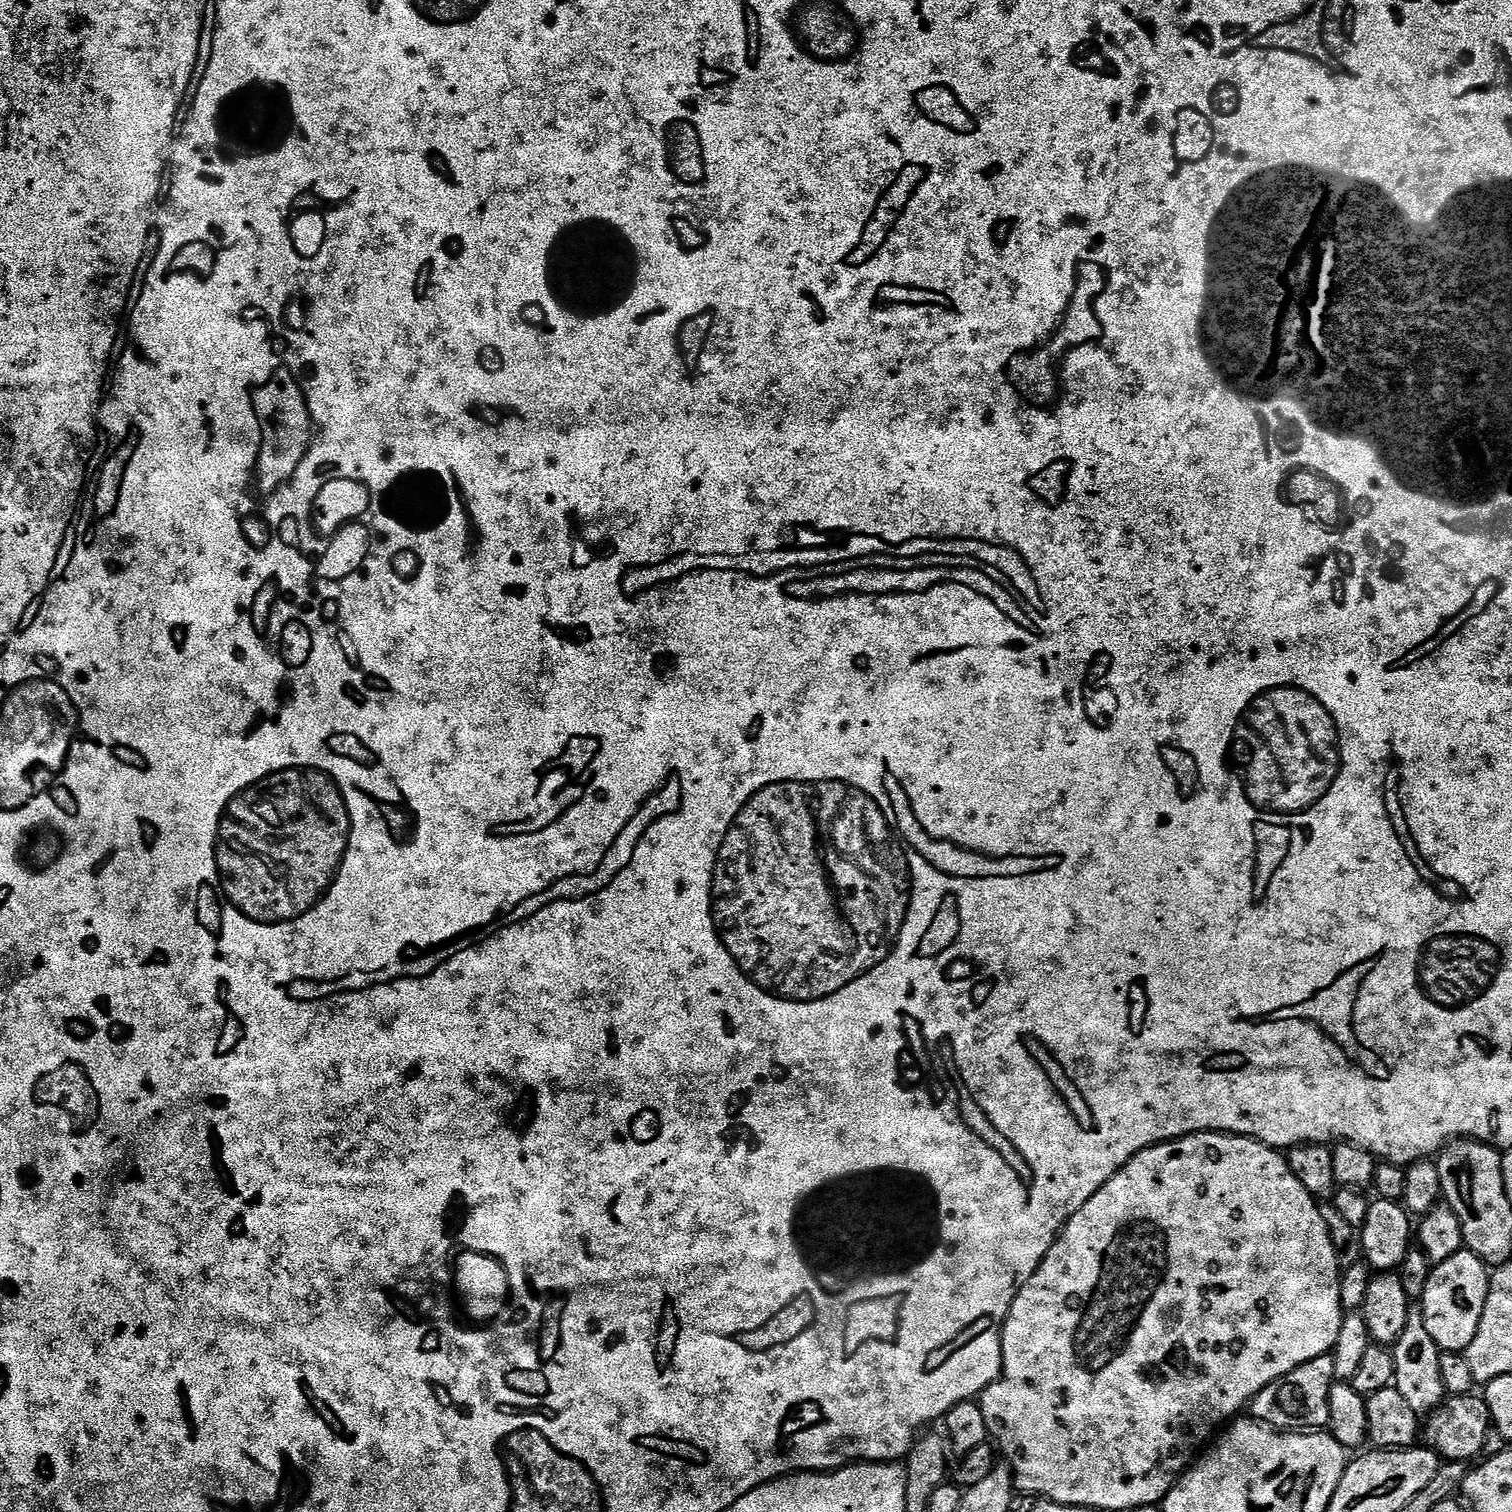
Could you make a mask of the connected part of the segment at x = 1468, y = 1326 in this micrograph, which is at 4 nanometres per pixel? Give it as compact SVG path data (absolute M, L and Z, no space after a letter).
M1462 1250L1446 1262L1435 1265L1426 1282L1426 1299L1422 1304L1426 1331L1440 1347L1441 1352L1467 1353L1474 1334L1478 1334L1478 1322L1482 1322L1482 1310L1486 1306L1490 1268L1473 1252Z

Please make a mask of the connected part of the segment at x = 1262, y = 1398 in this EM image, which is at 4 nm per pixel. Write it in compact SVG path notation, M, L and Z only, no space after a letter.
M1331 1354L1319 1356L1298 1366L1281 1380L1270 1382L1252 1400L1250 1416L1262 1424L1268 1424L1281 1432L1307 1432L1324 1430L1330 1418L1330 1390L1337 1383L1334 1358Z

